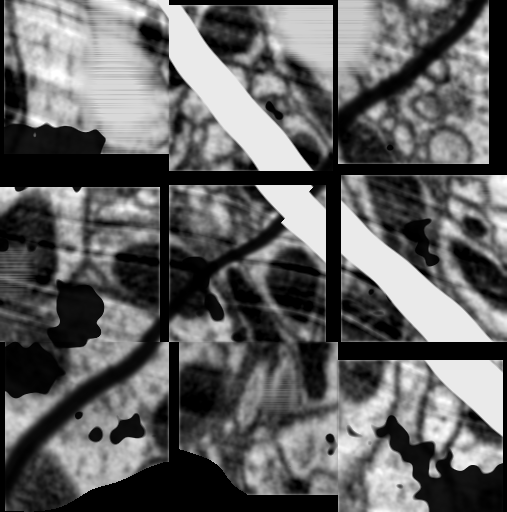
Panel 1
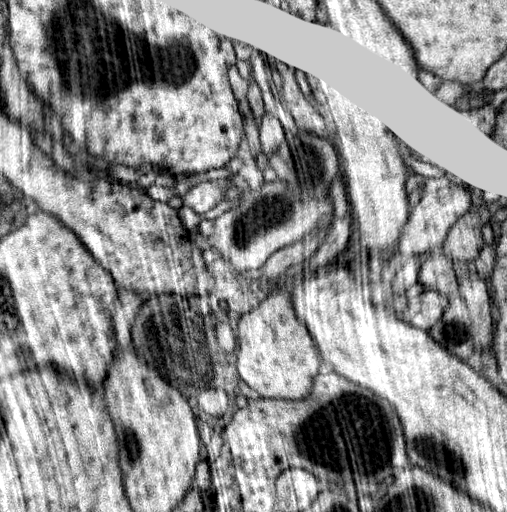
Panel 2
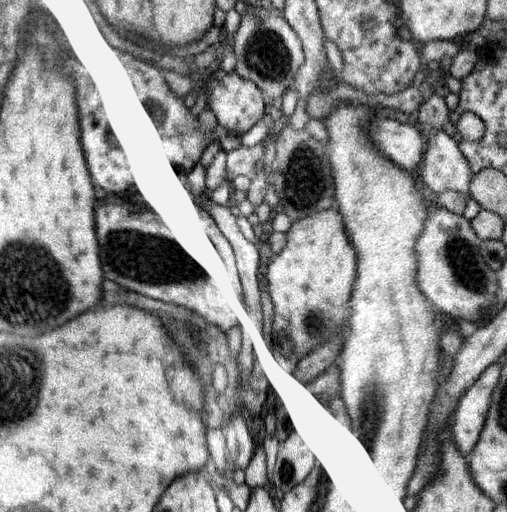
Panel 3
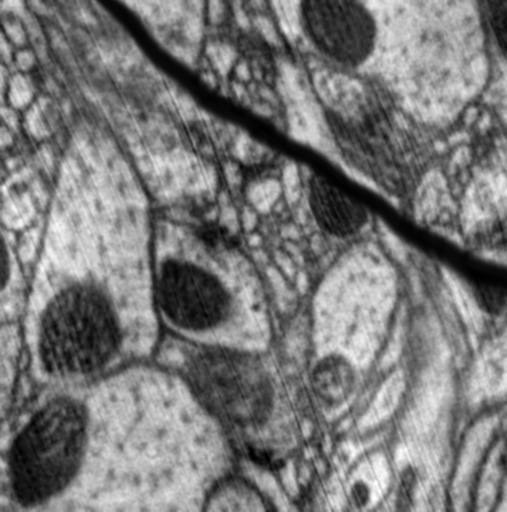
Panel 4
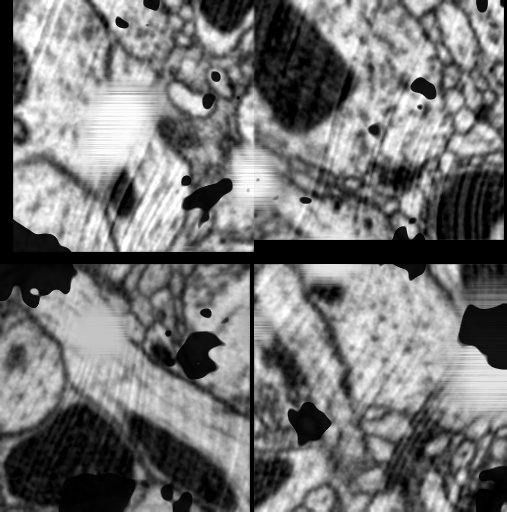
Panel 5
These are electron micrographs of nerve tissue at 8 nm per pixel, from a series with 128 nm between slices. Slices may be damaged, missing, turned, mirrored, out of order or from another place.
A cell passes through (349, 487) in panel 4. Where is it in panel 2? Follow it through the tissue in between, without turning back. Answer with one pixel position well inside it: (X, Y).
(297, 489)

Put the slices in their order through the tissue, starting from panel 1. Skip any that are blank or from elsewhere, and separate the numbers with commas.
1, 3, 4, 2, 5

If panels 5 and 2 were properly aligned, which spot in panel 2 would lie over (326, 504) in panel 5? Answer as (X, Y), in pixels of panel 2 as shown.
(355, 226)

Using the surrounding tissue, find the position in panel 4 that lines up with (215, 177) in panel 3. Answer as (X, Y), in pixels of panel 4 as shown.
(245, 211)

